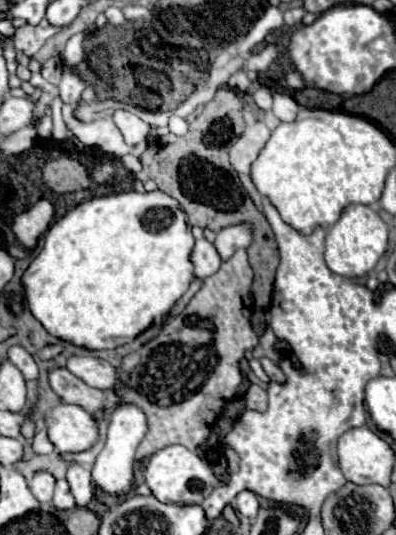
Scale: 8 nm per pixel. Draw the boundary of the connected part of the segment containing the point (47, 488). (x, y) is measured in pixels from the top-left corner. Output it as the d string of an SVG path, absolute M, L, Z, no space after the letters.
M36 475L34 481L28 485L32 495L42 503L50 503L52 501L52 489L54 489L54 479L52 475Z

